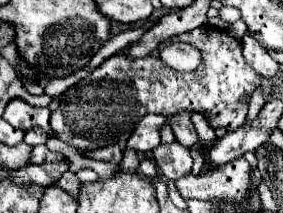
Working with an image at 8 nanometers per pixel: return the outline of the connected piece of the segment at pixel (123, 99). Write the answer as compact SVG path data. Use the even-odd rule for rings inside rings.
M204 24L192 32L160 42L158 48L144 58L130 58L128 48L124 48L104 60L86 78L70 86L60 96L58 108L52 112L52 132L78 150L98 150L110 144L124 146L134 126L150 112L162 116L174 116L182 110L200 112L208 118L212 128L222 126L226 130L236 130L246 122L248 102L262 84L262 78L246 64L240 40L226 30ZM172 42L186 42L200 50L202 62L194 72L176 72L158 58L158 48Z

